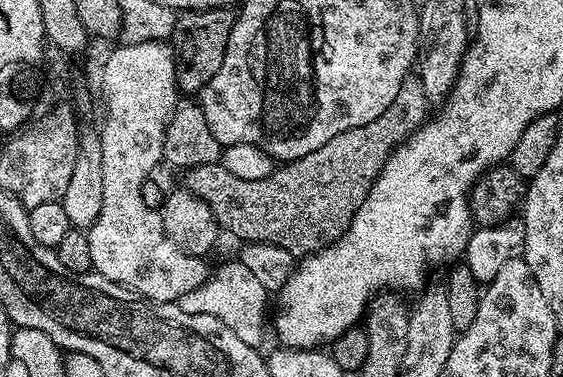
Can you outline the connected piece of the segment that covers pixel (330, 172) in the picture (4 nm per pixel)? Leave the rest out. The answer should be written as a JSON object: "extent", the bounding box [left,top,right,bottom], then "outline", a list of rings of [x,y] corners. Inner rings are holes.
{"extent":[184,73,431,257],"outline":[[[411,73],[399,85],[399,94],[375,117],[375,121],[367,121],[367,125],[359,125],[355,129],[347,129],[347,133],[339,133],[327,141],[315,153],[307,153],[302,159],[290,159],[284,165],[278,166],[270,175],[260,181],[242,181],[223,169],[220,161],[188,168],[184,186],[195,197],[199,197],[211,209],[218,228],[222,232],[230,231],[235,238],[245,243],[270,243],[287,249],[294,257],[304,257],[314,251],[322,251],[345,232],[351,225],[359,205],[367,197],[371,185],[379,177],[383,165],[389,159],[390,153],[399,144],[404,143],[410,135],[414,135],[421,124],[431,115],[431,104],[423,89],[420,74]]]}

